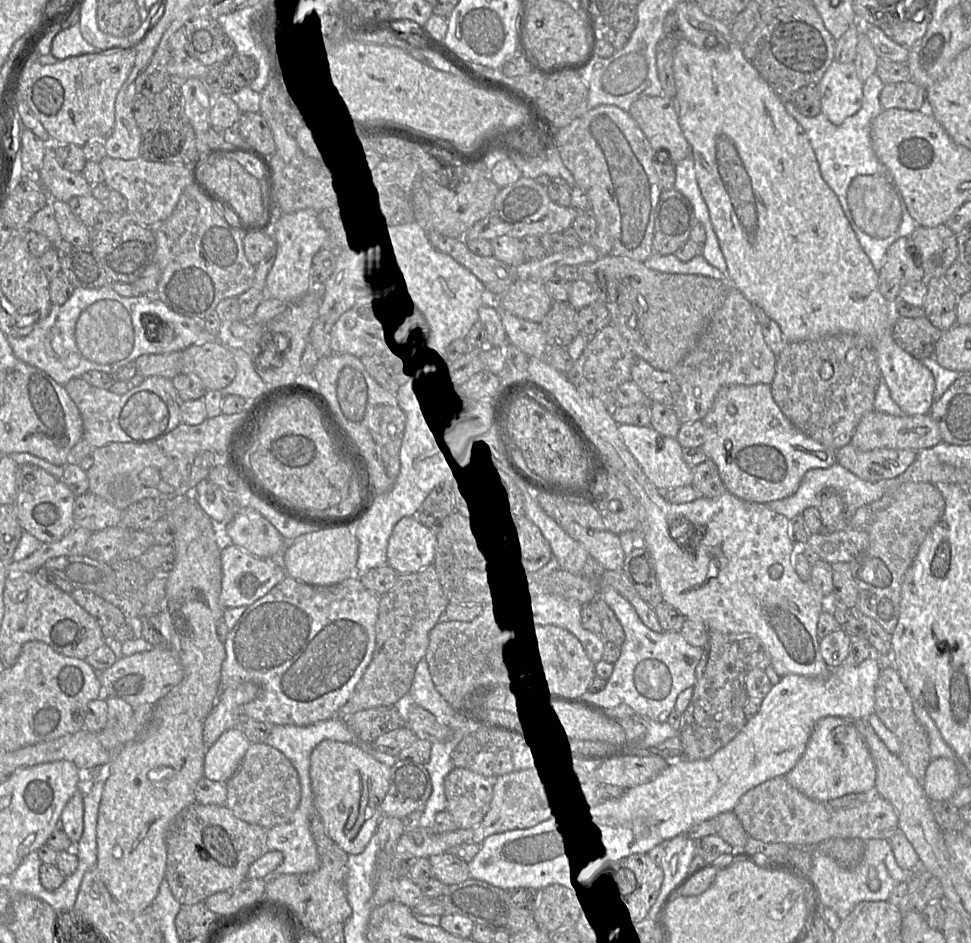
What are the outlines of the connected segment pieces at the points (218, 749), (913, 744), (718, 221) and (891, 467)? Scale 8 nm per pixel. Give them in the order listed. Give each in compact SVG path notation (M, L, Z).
M239 726L226 730L207 748L204 778L226 783L238 769L250 745Z
M894 666L881 669L875 686L875 714L897 737L900 744L898 757L908 772L919 782L923 782L926 769L932 760L926 729L918 721L913 710L912 697L901 682Z
M685 38L675 46L673 73L676 86L674 97L677 104L678 123L691 146L696 179L707 204L710 219L718 237L719 245L728 267L729 283L740 290L754 305L761 307L781 328L787 341L817 340L827 336L851 333L871 341L875 350L881 375L885 379L892 399L906 415L926 415L934 403L935 379L932 372L921 361L901 349L892 338L892 329L899 318L896 303L887 301L879 290L879 272L861 247L837 195L822 178L819 164L810 141L802 126L786 111L784 103L745 58L738 44L733 41L725 48L702 49Z
M847 444L836 451L836 461L859 478L876 482L892 479L902 474L917 458L917 452L910 449L879 448L871 451L861 451L852 444Z

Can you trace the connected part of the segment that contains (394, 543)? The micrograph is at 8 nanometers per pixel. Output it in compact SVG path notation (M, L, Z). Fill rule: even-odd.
M403 517L394 526L387 547L387 563L398 574L418 572L433 564L437 535L415 517Z

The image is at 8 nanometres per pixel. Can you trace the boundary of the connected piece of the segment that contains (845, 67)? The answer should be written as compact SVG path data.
M832 61L820 82L821 112L834 125L858 112L862 106L863 83L858 78L854 61Z

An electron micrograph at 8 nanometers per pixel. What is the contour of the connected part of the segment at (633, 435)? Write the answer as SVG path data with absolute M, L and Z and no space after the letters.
M618 425L618 433L645 476L660 491L689 486L693 480L693 468L682 458L682 447L675 438L659 434L651 426Z

